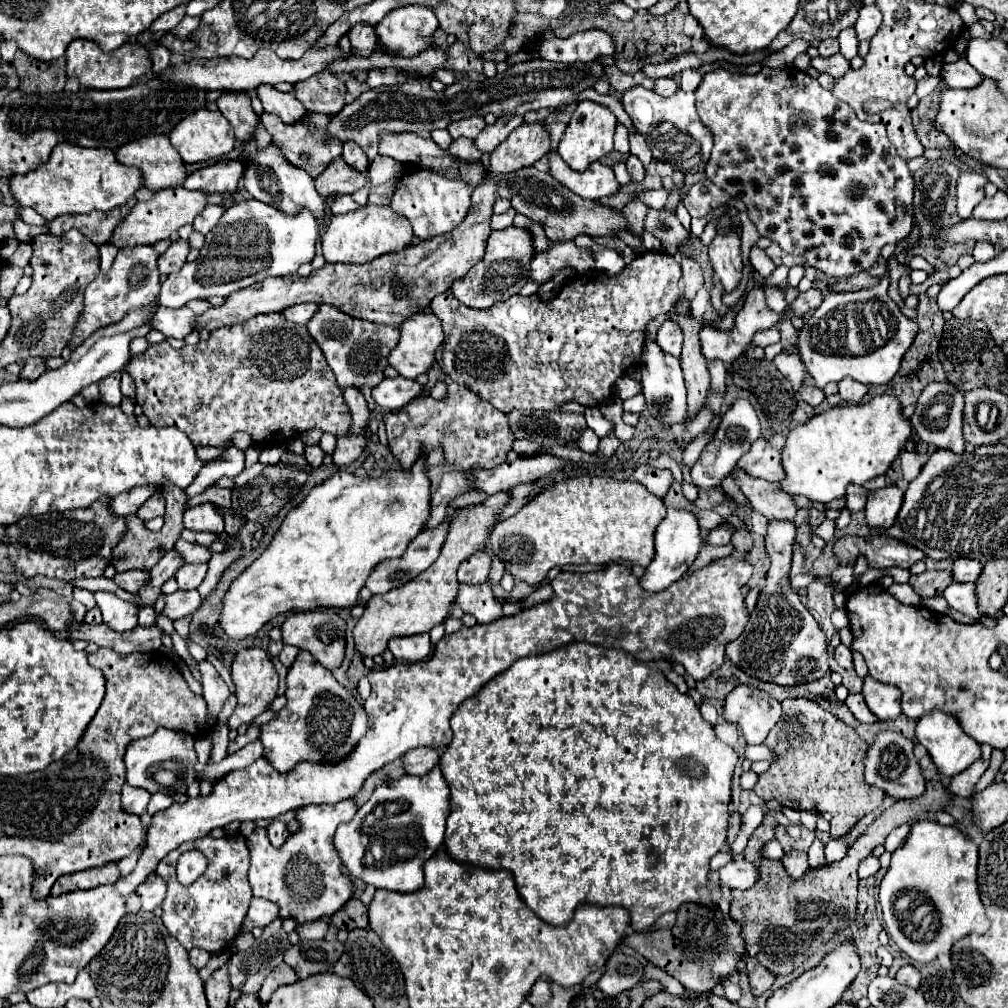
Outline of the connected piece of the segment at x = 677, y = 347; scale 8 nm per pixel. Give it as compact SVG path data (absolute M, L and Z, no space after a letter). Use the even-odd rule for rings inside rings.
M666 320L658 330L656 342L664 352L668 352L672 356L680 356L680 352L682 352L682 328L678 326L678 322Z

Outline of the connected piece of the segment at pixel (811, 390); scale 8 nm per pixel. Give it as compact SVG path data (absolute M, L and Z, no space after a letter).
M802 386L798 392L802 394L802 400L806 400L812 408L816 408L818 404L822 404L822 400L826 398L824 392L820 388L816 388L816 386Z

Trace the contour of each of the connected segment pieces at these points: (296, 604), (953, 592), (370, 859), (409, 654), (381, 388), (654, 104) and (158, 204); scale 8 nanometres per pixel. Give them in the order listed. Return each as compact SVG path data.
M420 460L410 470L386 470L380 478L358 478L348 472L336 472L314 486L304 502L290 510L280 530L264 554L254 560L230 586L222 600L218 618L220 628L232 640L254 636L266 622L286 612L306 612L316 608L352 608L368 574L382 560L398 558L420 534L430 516L430 480L426 464Z
M952 582L944 592L944 600L948 602L950 608L966 614L966 616L972 616L972 618L980 618L980 612L978 612L978 604L976 604L976 584L958 584L958 582Z
M434 766L424 776L402 776L396 782L382 784L374 790L370 800L358 808L356 816L340 824L334 836L336 850L342 858L342 864L348 868L348 872L354 878L364 880L366 884L372 884L376 888L386 888L394 892L416 892L424 886L424 872L422 866L426 860L430 860L444 842L444 830L446 830L446 818L450 814L450 790L448 784L440 772L438 766Z
M429 633L416 634L416 636L392 636L388 642L388 650L394 654L396 660L418 662L428 658L432 643Z
M398 376L398 378L384 378L376 388L372 388L372 396L376 404L386 412L402 410L410 400L422 394L424 386L416 380Z
M634 86L622 94L622 104L628 116L634 120L634 126L640 134L644 134L648 148L652 150L654 158L670 164L674 170L682 174L700 174L706 168L712 150L712 134L708 128L702 126L696 106L694 106L694 92L678 90L670 98L656 94L654 90L646 90L642 86Z
M182 186L178 188L166 188L154 192L154 196L146 202L136 202L136 206L130 210L128 218L120 222L120 226L112 232L112 238L108 240L116 248L132 248L138 244L154 244L158 240L166 240L184 224L192 224L194 218L204 210L206 206L206 194L202 192L190 192Z

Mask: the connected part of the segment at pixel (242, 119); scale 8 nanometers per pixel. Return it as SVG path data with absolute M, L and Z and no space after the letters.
M246 92L236 94L222 94L216 100L218 110L224 114L224 118L232 124L236 140L242 144L250 138L254 138L256 126L260 122L260 116L250 106L250 96Z

